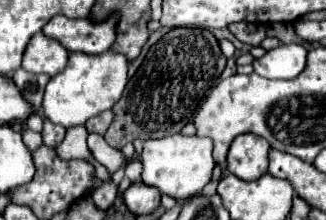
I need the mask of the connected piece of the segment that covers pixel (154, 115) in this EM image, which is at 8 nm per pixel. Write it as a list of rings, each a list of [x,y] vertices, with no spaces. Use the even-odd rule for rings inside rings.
[[[172,29],[168,31],[156,45],[150,47],[144,63],[136,71],[136,75],[128,81],[122,99],[116,103],[114,113],[116,119],[112,121],[108,133],[104,139],[116,147],[122,149],[126,143],[134,139],[154,139],[154,137],[166,137],[172,133],[178,133],[198,109],[198,103],[208,95],[208,91],[218,83],[220,73],[226,67],[226,57],[222,55],[218,47],[218,39],[208,29]]]

